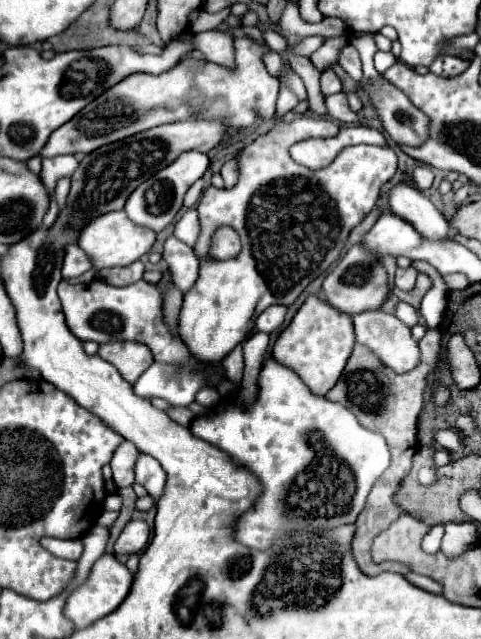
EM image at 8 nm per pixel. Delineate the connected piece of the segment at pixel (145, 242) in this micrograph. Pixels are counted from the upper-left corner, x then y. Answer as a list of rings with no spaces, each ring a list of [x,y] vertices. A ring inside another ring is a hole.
[[[124,210],[118,212],[108,212],[96,220],[92,220],[80,234],[78,246],[88,254],[88,258],[92,260],[92,269],[84,273],[76,279],[68,280],[71,284],[90,282],[94,276],[102,270],[102,268],[114,268],[114,266],[130,266],[132,262],[140,260],[140,256],[144,256],[152,244],[156,240],[154,230],[150,228],[142,228],[136,226],[134,222],[130,222],[130,218],[126,216]]]

